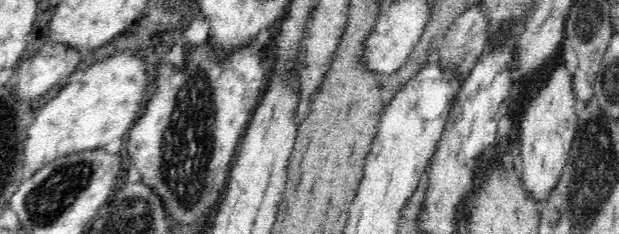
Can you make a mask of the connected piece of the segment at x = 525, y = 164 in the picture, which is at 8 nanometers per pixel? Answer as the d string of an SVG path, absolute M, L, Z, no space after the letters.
M561 60L548 75L546 84L542 85L530 103L524 109L520 123L520 155L522 160L521 181L527 194L536 198L542 205L560 181L566 160L570 155L574 137L578 130L578 114L575 109L572 75Z

